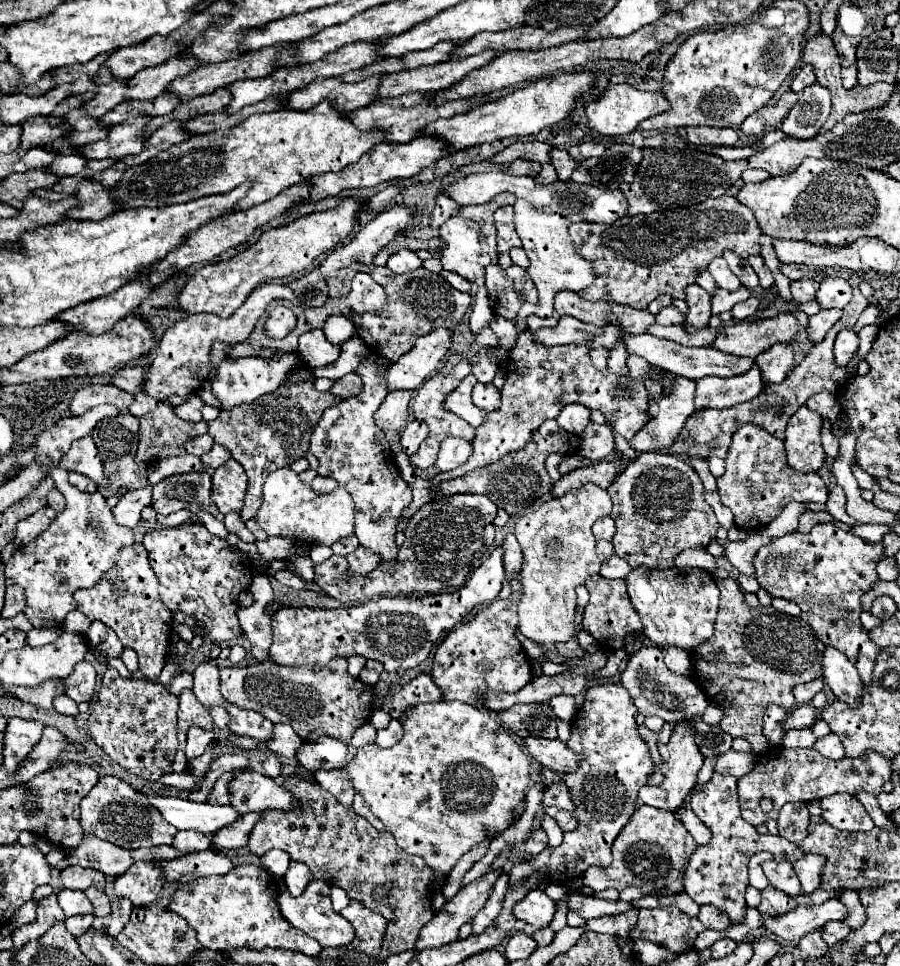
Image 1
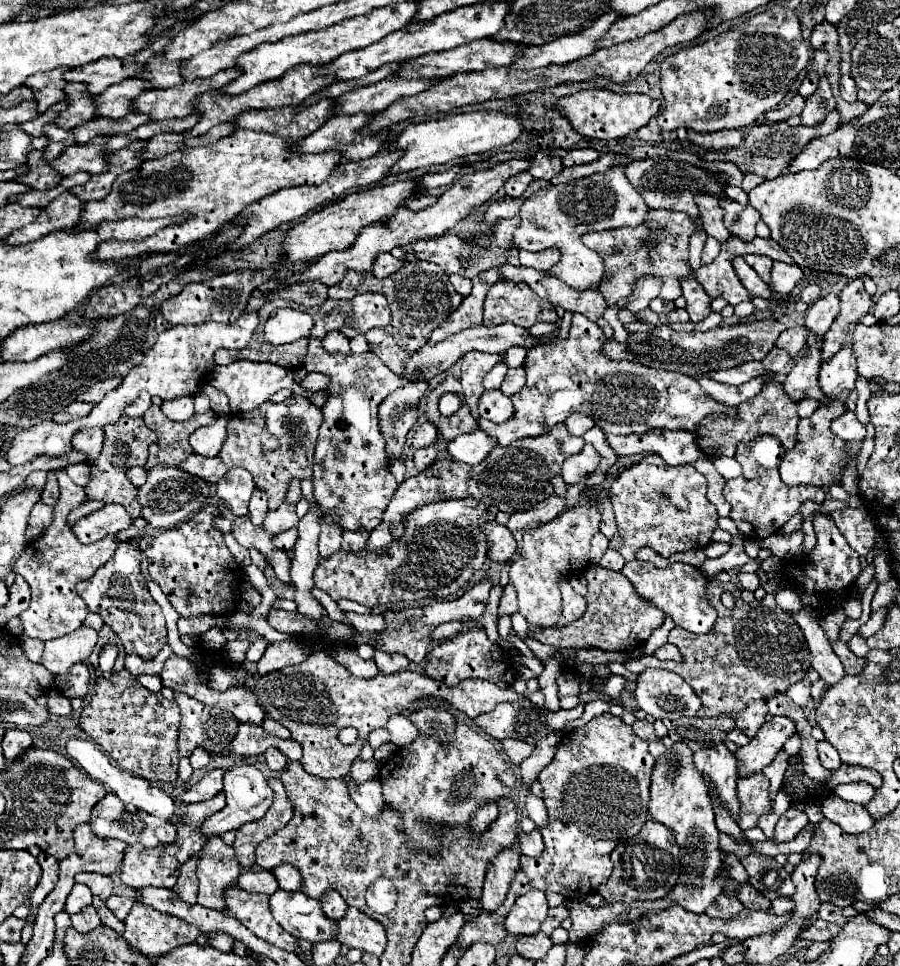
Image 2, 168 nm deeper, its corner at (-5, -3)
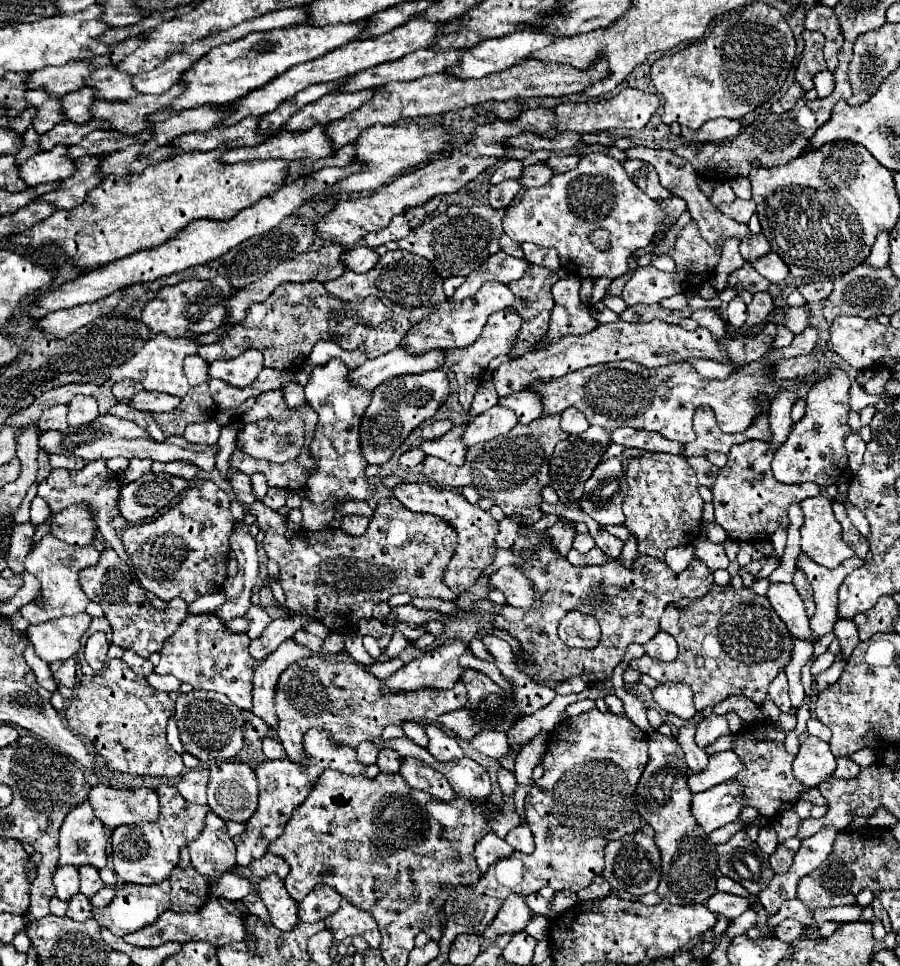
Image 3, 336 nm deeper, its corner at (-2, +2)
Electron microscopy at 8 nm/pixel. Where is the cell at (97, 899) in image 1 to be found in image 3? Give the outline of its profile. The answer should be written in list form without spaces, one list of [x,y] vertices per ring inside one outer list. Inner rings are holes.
[[[183,847],[181,849],[181,861],[179,861],[179,865],[175,867],[175,871],[169,879],[165,879],[159,885],[131,885],[131,889],[121,887],[121,889],[117,889],[115,901],[105,905],[103,909],[93,907],[93,915],[95,915],[95,919],[99,921],[101,927],[109,929],[117,937],[123,937],[127,933],[133,933],[133,931],[153,923],[159,917],[159,913],[163,913],[167,909],[177,911],[177,913],[183,913],[183,911],[195,913],[197,909],[201,909],[207,903],[207,899],[209,899],[207,893],[209,893],[207,891],[207,881],[203,881],[203,877],[197,875],[195,869],[191,869],[189,849]]]

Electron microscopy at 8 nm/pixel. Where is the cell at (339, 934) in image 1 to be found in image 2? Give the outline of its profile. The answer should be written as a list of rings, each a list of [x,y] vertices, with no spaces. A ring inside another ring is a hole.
[[[276,890],[270,896],[270,912],[294,938],[322,942],[336,934],[336,922],[322,914],[320,900],[306,898],[302,892]]]

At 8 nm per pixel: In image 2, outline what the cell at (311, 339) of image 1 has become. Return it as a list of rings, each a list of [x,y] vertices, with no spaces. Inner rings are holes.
[[[310,338],[308,354],[302,368],[306,372],[320,372],[330,378],[326,388],[328,400],[322,406],[324,420],[314,450],[314,502],[320,512],[338,514],[340,526],[346,530],[374,530],[394,496],[398,482],[388,472],[390,460],[384,452],[384,438],[378,430],[378,404],[404,382],[372,352],[364,354],[330,354],[322,348],[318,338]]]

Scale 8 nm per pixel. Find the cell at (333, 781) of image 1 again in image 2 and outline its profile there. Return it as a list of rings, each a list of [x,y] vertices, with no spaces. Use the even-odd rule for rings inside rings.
[[[356,758],[354,764],[352,764],[352,768],[350,768],[348,778],[354,780],[354,782],[358,782],[358,784],[362,784],[366,780],[376,778],[378,770],[380,770],[380,762],[376,758],[372,758],[372,760],[360,760],[360,758]]]

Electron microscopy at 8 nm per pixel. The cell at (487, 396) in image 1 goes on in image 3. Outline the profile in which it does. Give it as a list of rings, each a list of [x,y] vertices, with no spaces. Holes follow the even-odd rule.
[[[519,391],[519,393],[513,393],[511,397],[501,397],[497,405],[503,405],[515,411],[515,415],[519,417],[519,423],[523,425],[543,417],[543,407],[539,397],[535,397],[535,393],[529,393],[529,391]]]

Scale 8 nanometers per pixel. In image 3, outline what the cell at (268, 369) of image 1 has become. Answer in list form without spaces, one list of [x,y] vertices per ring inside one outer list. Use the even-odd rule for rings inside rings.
[[[247,349],[235,359],[213,361],[209,365],[211,379],[221,379],[239,389],[251,385],[261,371],[263,371],[263,355],[255,349]]]

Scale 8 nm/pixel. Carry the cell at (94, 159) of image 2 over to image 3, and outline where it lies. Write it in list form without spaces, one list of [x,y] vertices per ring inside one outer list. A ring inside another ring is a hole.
[[[57,145],[51,151],[41,151],[19,167],[21,179],[27,181],[27,185],[31,185],[31,187],[49,183],[49,181],[67,179],[75,171],[77,171],[77,165],[69,157],[67,145]]]

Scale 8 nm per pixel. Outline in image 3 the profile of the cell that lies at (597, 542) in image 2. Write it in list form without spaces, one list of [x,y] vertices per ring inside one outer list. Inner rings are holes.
[[[575,533],[575,539],[573,539],[573,549],[577,549],[579,553],[587,553],[595,547],[595,541],[589,533]]]

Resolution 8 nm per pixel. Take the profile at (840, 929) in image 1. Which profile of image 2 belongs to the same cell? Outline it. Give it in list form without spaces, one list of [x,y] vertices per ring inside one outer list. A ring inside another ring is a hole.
[[[816,920],[814,924],[806,926],[802,934],[798,934],[798,940],[810,940],[810,942],[828,942],[838,934],[840,926],[824,920]]]

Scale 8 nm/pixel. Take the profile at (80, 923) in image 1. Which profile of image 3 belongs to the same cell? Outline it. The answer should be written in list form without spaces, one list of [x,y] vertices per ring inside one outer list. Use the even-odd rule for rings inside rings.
[[[81,893],[73,895],[69,901],[69,909],[67,909],[67,917],[73,921],[87,921],[93,919],[93,911],[91,911],[91,903],[87,897],[83,897]]]

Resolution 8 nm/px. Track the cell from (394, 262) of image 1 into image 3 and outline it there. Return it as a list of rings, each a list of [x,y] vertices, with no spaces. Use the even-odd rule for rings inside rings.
[[[359,245],[359,247],[349,249],[343,259],[347,263],[347,269],[351,269],[355,273],[367,273],[367,269],[371,269],[371,265],[375,265],[375,261],[379,261],[379,255],[375,249]]]

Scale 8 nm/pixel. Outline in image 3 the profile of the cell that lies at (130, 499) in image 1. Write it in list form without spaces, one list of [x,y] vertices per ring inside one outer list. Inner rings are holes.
[[[71,505],[55,515],[51,521],[51,533],[71,545],[89,545],[95,539],[95,513],[87,505]]]

